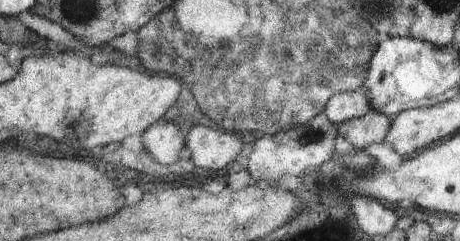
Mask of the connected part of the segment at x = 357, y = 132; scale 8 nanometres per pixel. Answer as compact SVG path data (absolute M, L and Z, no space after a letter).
M370 109L362 117L338 124L337 135L348 141L354 150L363 150L370 143L383 141L389 121L390 117Z

